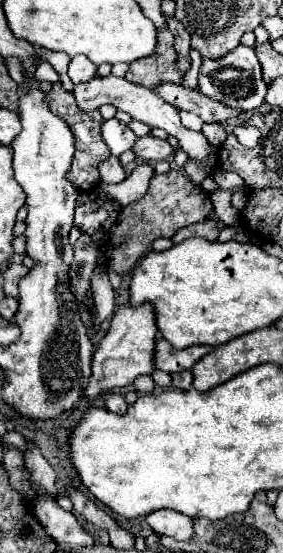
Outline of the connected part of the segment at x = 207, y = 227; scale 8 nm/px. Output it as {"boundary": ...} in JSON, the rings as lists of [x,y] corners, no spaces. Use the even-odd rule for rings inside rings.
{"boundary":[[[207,218],[207,220],[199,222],[199,224],[191,224],[187,228],[181,228],[171,240],[173,240],[173,244],[179,244],[181,240],[187,240],[187,238],[193,238],[193,236],[199,236],[199,238],[215,242],[217,236],[219,236],[219,226],[217,226],[215,220]]]}

